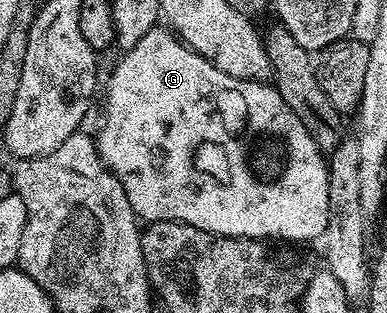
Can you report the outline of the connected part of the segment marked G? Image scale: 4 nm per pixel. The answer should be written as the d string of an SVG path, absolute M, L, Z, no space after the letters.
M168 27L146 31L146 35L142 35L142 39L138 39L138 43L134 43L134 47L123 56L112 69L112 77L120 81L120 85L110 86L104 97L104 126L100 134L95 134L94 140L100 158L122 183L122 191L126 191L126 199L130 199L130 207L141 222L192 221L192 225L204 225L204 229L216 229L216 233L276 233L276 237L301 237L305 243L325 236L329 162L314 143L310 131L306 131L306 123L302 123L302 119L290 111L286 99L282 99L277 89L263 81L243 81L234 79L234 75L226 75L226 71L218 71L218 67L189 49Z

